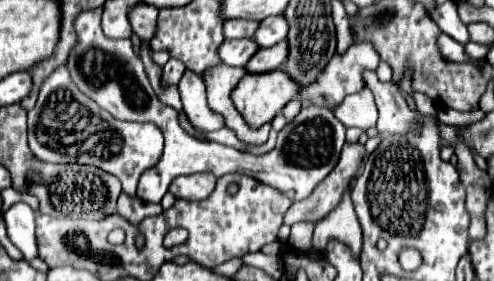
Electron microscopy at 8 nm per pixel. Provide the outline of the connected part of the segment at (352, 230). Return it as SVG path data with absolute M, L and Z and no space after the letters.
M352 186L342 196L340 206L316 224L314 236L312 236L314 248L322 250L330 238L336 238L336 240L348 244L352 248L354 256L360 254L360 250L362 250L362 230L360 230L360 222L356 218L356 212L354 212L354 206L352 206L352 200L350 200L350 192L352 192Z

